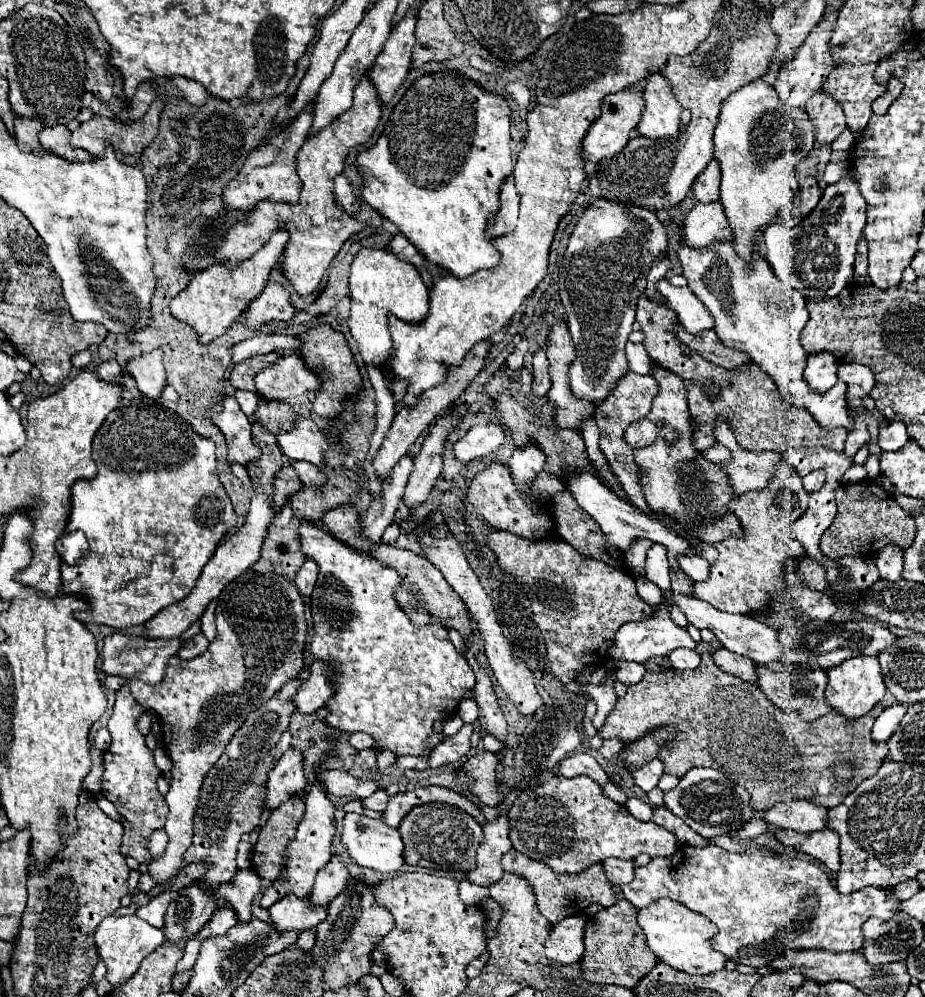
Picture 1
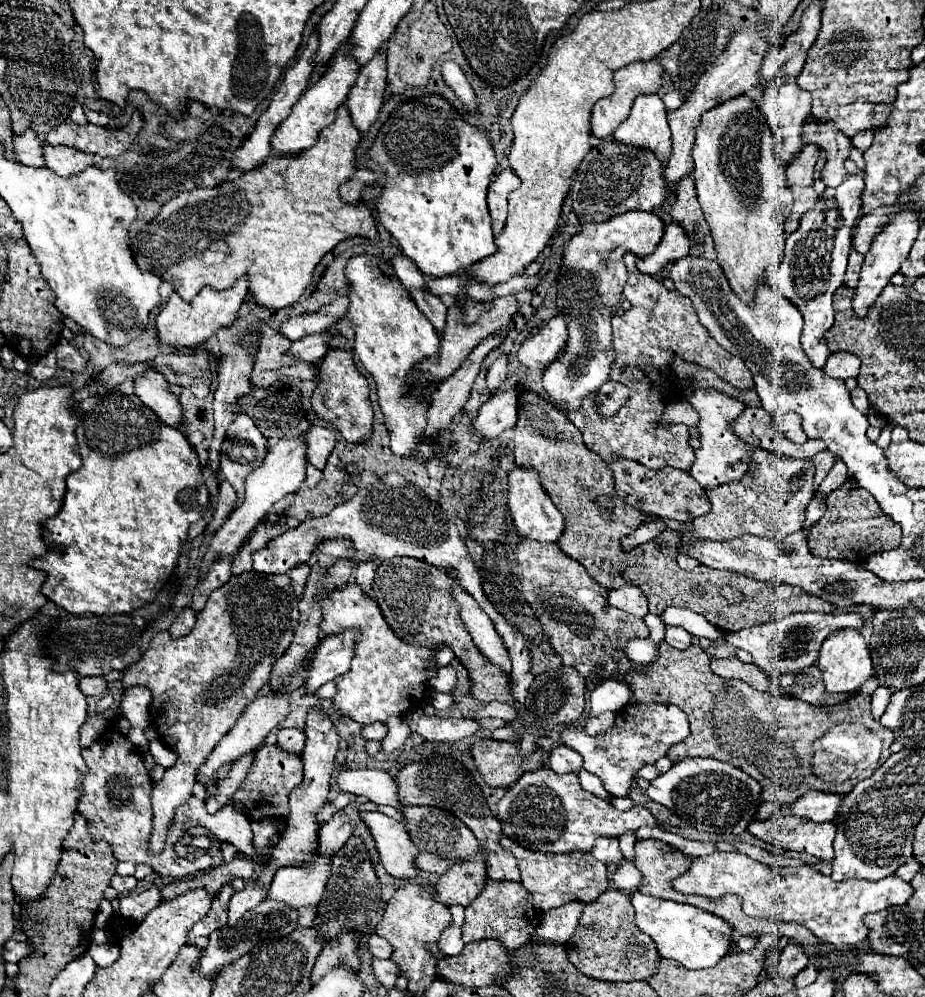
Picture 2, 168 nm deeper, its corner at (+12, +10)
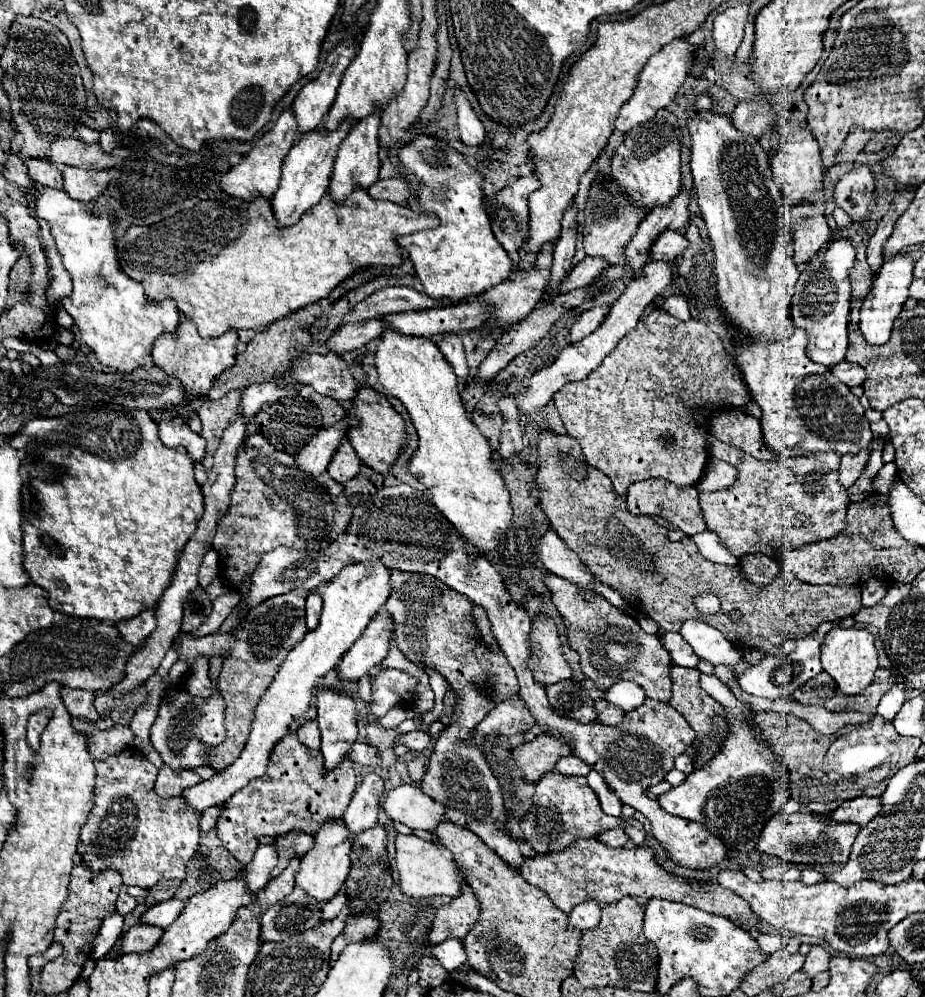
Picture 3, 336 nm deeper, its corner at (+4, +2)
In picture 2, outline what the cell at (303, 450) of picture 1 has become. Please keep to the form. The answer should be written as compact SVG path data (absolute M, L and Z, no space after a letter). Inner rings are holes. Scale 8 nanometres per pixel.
M310 427L304 439L308 443L308 463L322 471L328 455L336 445L336 433L326 427Z

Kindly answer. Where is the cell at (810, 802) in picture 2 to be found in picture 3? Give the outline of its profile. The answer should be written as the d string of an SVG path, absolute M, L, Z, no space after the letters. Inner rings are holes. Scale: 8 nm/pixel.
M856 797L852 801L842 803L838 809L828 813L828 817L836 823L856 823L862 827L878 813L880 813L878 797Z

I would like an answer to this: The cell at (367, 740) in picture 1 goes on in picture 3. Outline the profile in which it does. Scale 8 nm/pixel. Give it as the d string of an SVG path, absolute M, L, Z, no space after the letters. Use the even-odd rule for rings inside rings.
M424 731L400 733L400 735L396 737L396 743L402 743L402 745L408 747L410 751L422 751L422 749L426 749L426 747L428 747L428 741L430 741L430 737L428 737L428 733L424 733Z

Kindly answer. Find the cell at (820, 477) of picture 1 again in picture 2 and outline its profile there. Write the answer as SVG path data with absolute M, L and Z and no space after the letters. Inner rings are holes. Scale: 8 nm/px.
M822 451L818 453L814 459L814 465L816 465L816 485L822 483L822 479L828 475L828 471L834 467L834 463L838 461L838 457L832 453L832 451Z

